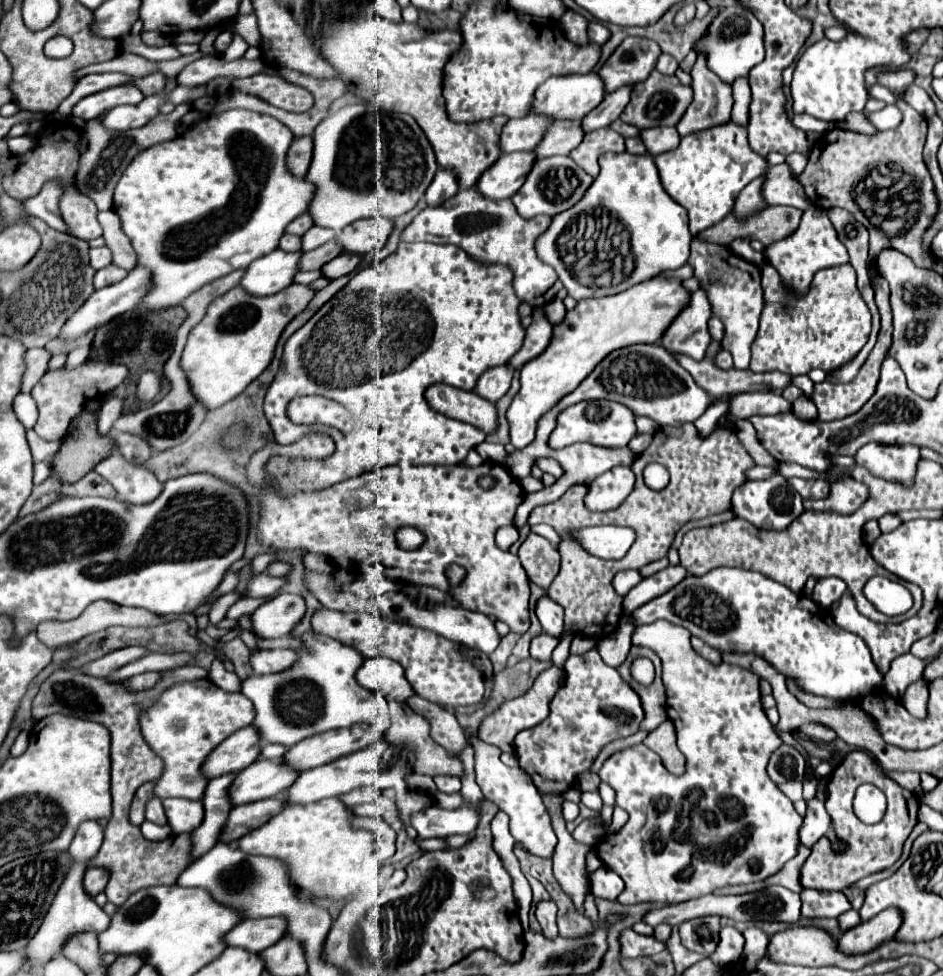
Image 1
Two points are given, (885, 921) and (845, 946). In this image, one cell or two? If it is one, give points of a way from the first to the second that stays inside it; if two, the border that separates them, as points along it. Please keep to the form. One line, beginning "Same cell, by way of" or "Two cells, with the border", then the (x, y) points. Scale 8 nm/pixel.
Same cell, by way of (864, 936), (850, 944)

